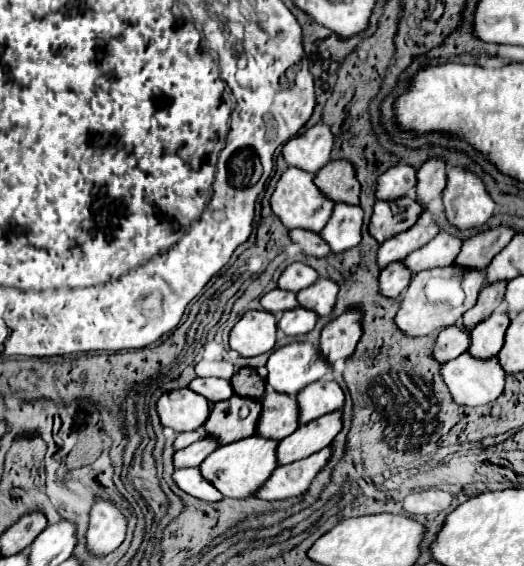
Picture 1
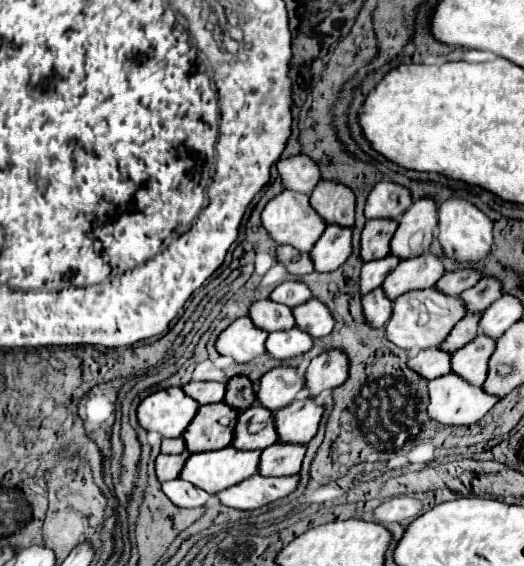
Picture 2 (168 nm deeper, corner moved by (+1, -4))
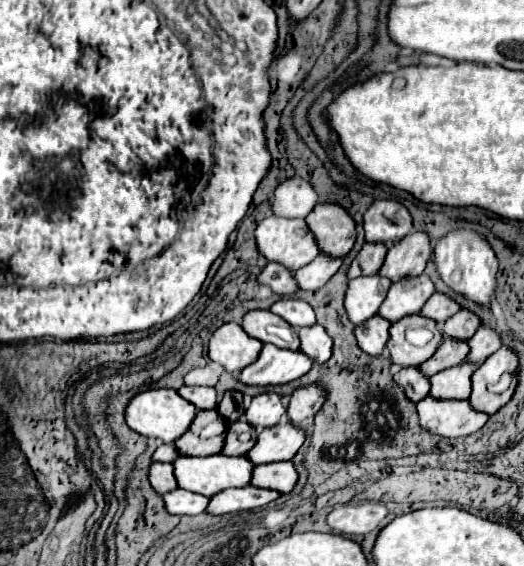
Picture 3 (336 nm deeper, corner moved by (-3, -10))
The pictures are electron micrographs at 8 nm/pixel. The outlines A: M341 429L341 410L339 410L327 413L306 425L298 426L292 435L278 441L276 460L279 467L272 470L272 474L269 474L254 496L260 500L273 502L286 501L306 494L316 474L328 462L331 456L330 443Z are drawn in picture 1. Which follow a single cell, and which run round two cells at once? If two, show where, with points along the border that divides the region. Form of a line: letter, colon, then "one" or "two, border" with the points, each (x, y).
A: two, border (328, 446), (326, 445), (304, 458), (279, 466)

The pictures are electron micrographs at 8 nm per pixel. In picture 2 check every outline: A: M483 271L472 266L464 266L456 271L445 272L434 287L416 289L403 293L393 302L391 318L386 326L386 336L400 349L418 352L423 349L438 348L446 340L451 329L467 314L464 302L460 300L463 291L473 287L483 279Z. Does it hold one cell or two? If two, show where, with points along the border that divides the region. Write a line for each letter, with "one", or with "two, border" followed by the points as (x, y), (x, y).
A: two, border (434, 286), (447, 295), (459, 296)

